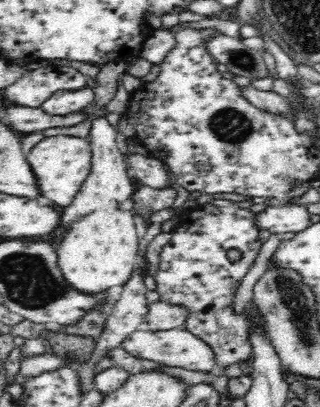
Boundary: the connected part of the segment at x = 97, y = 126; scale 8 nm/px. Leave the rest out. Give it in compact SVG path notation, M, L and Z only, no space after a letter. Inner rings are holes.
M105 114L92 118L92 125L87 136L90 152L92 153L90 172L79 192L74 196L72 203L63 207L63 212L60 215L61 226L67 227L74 218L89 214L94 210L111 205L119 206L134 193L136 187L130 180L129 166L125 162L123 152L117 145L117 134L115 132L117 130L113 128L113 124L107 120Z

